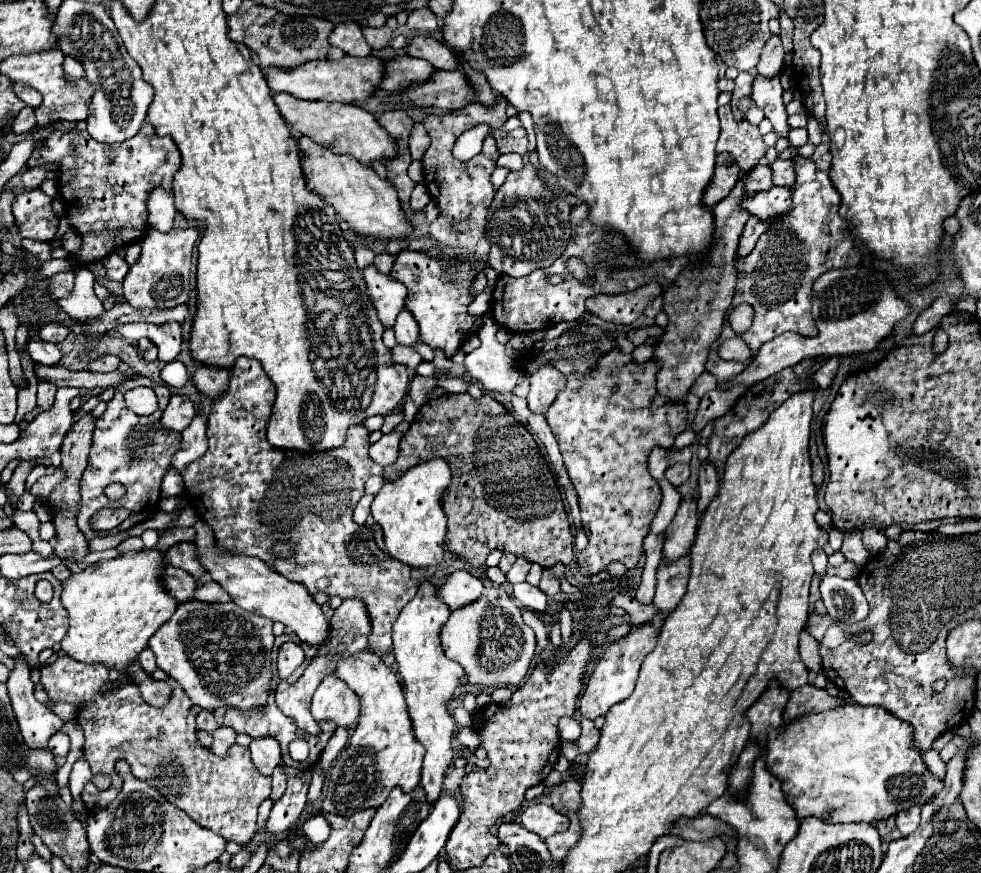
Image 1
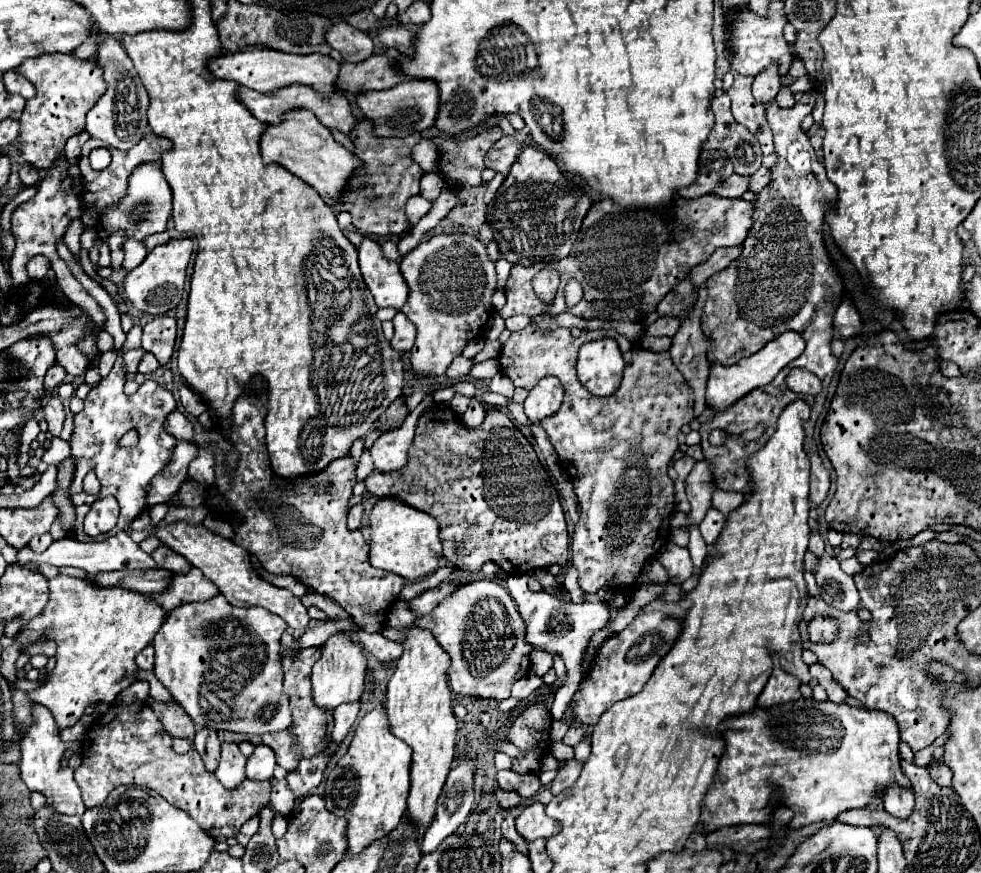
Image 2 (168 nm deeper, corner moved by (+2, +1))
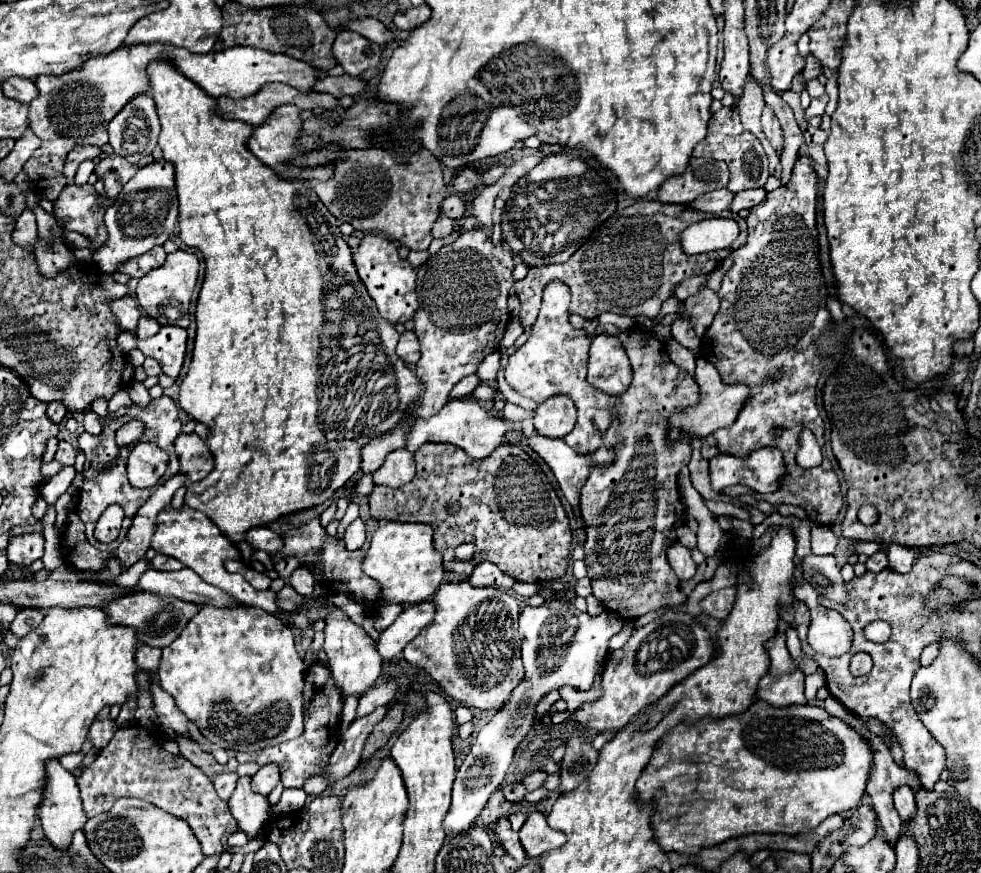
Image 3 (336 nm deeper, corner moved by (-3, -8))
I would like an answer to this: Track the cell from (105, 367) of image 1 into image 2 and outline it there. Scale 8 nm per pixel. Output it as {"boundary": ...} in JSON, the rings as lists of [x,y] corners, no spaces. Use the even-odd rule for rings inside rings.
{"boundary":[[[133,349],[133,351],[125,353],[125,365],[127,365],[129,373],[137,373],[137,365],[143,359],[143,355],[145,355],[143,349]]]}

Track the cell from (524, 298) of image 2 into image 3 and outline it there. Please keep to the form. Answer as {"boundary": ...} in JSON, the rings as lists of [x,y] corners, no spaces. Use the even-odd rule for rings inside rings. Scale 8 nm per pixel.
{"boundary":[[[642,200],[620,210],[620,214],[610,216],[596,232],[592,232],[592,236],[582,244],[580,250],[572,254],[568,262],[530,268],[526,278],[514,282],[516,296],[522,304],[518,316],[520,324],[534,324],[540,310],[542,286],[554,278],[566,282],[572,290],[570,314],[578,314],[582,318],[596,318],[600,312],[608,308],[608,312],[630,318],[658,316],[662,302],[674,294],[676,284],[694,274],[710,274],[731,250],[746,244],[746,220],[740,218],[736,212],[724,210],[722,214],[718,214],[718,218],[734,218],[740,228],[739,238],[734,241],[730,250],[716,250],[698,256],[686,254],[680,246],[680,232],[684,232],[690,224],[700,222],[704,218],[712,216],[690,208],[688,204],[662,204],[658,200]]]}

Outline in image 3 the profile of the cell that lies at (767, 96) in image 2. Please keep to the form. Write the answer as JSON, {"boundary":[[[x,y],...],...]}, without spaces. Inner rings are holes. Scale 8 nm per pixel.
{"boundary":[[[768,104],[764,106],[764,112],[762,112],[762,128],[764,128],[766,138],[774,146],[774,150],[780,154],[780,148],[782,148],[782,130],[780,130],[780,124],[776,120],[776,114],[772,114],[772,108]]]}

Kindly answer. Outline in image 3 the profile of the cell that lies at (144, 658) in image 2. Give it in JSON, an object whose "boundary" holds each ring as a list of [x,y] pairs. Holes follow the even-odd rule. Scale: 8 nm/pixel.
{"boundary":[[[140,644],[140,652],[136,652],[136,664],[140,670],[148,674],[156,674],[156,668],[160,664],[160,648]]]}

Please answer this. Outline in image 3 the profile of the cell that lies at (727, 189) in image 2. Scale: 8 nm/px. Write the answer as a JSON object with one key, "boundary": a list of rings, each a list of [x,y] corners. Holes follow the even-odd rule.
{"boundary":[[[716,190],[716,192],[710,192],[708,196],[700,196],[700,200],[694,200],[690,206],[692,208],[700,208],[702,212],[712,212],[712,214],[718,214],[722,210],[728,210],[730,204],[734,200],[734,194],[730,190]]]}

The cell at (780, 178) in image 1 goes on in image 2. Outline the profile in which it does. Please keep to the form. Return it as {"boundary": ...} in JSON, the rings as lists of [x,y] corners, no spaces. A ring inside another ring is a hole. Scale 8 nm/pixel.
{"boundary":[[[761,167],[757,173],[753,173],[753,175],[751,175],[749,191],[759,193],[761,189],[765,189],[765,187],[769,185],[769,181],[771,181],[771,171],[769,171],[769,169],[765,169],[765,167]]]}

